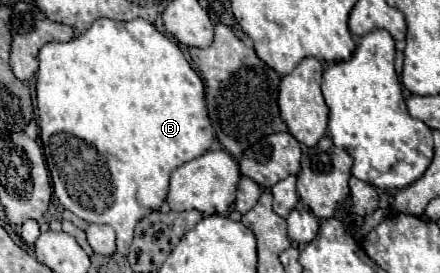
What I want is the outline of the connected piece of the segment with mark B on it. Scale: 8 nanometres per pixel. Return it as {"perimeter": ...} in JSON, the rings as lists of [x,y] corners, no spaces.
{"perimeter":[[[98,19],[86,33],[68,43],[54,41],[44,45],[38,59],[40,139],[54,195],[64,209],[80,219],[112,225],[118,235],[118,253],[128,255],[136,223],[162,207],[168,195],[170,173],[206,153],[214,143],[214,127],[204,103],[204,81],[190,67],[180,47],[146,19],[126,23]]]}

